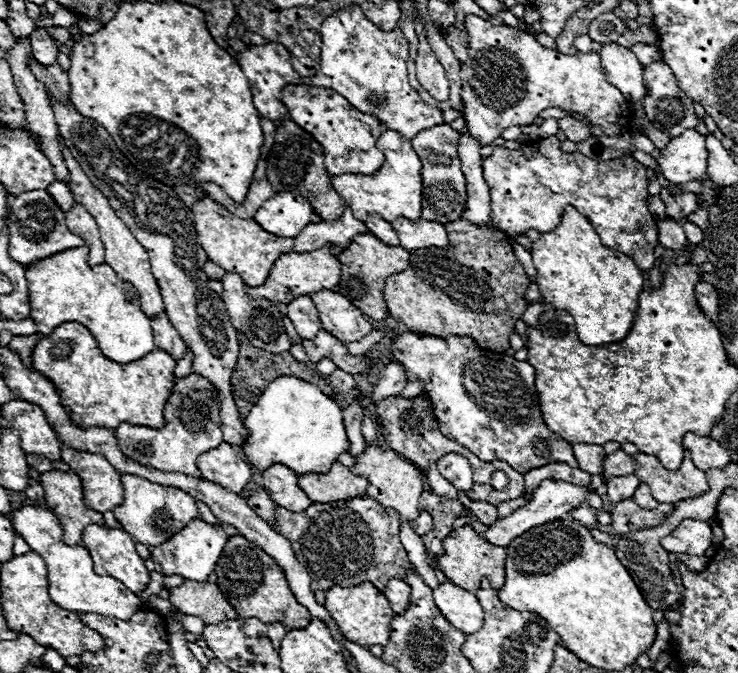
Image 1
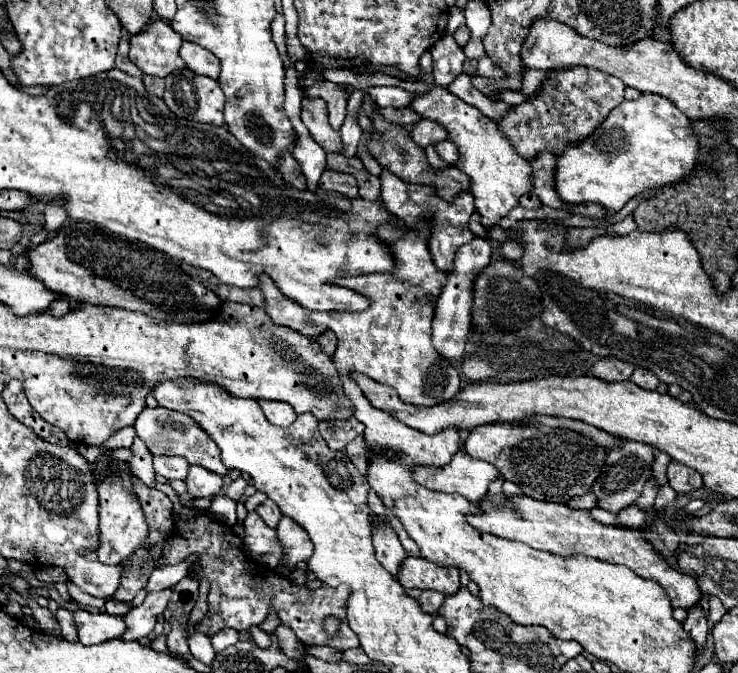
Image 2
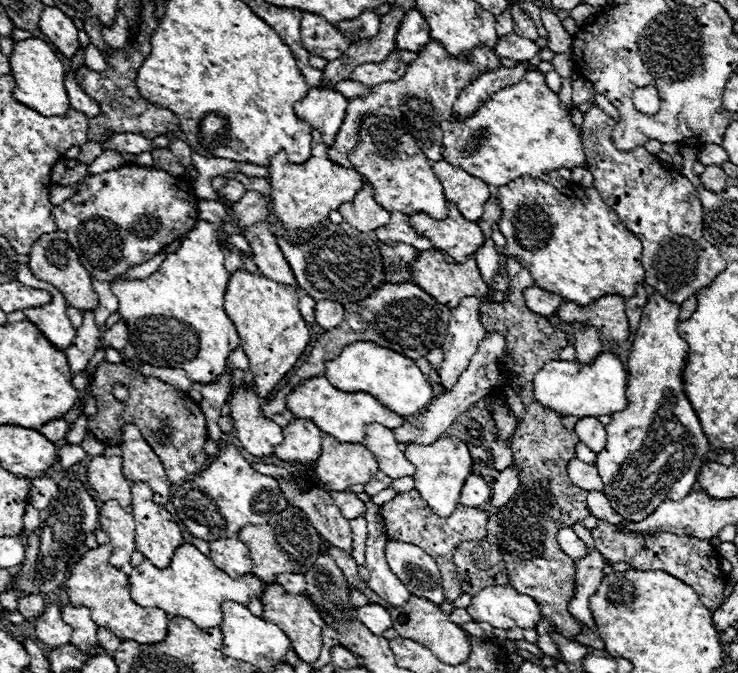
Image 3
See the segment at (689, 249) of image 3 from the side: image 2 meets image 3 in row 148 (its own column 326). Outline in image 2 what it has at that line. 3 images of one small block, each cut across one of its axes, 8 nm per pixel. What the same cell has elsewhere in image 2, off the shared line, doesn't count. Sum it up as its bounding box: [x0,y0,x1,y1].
[114,476,356,650]

